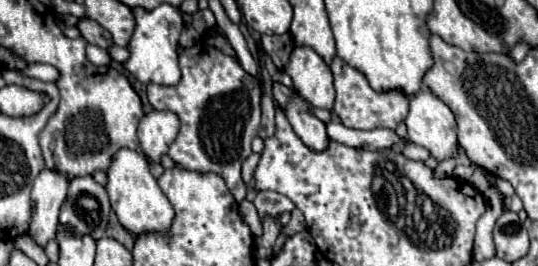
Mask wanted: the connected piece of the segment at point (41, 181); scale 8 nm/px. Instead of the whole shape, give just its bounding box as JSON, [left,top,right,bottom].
[27,169,67,249]

